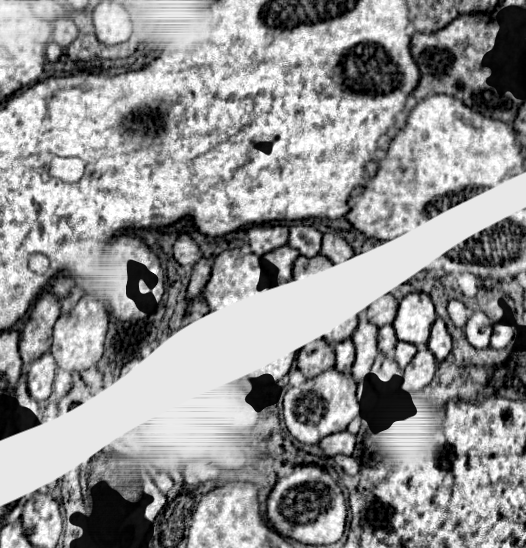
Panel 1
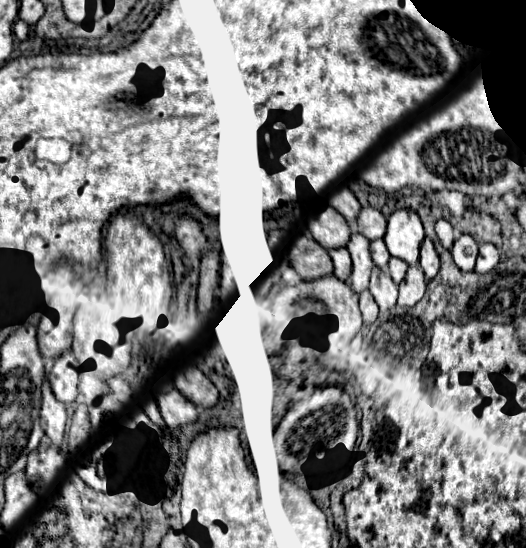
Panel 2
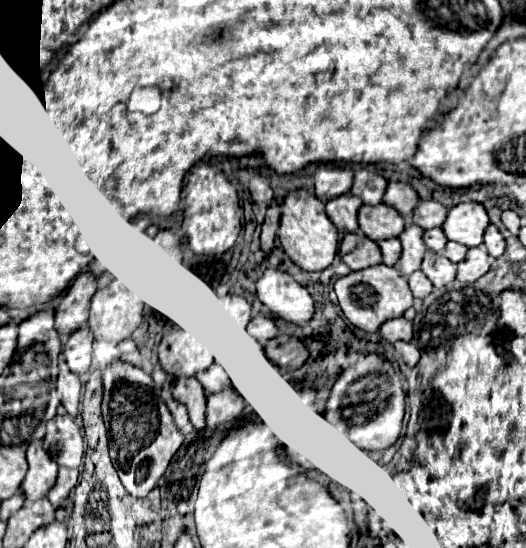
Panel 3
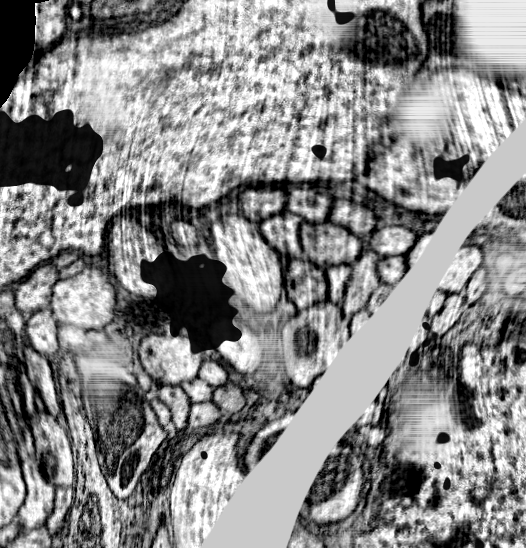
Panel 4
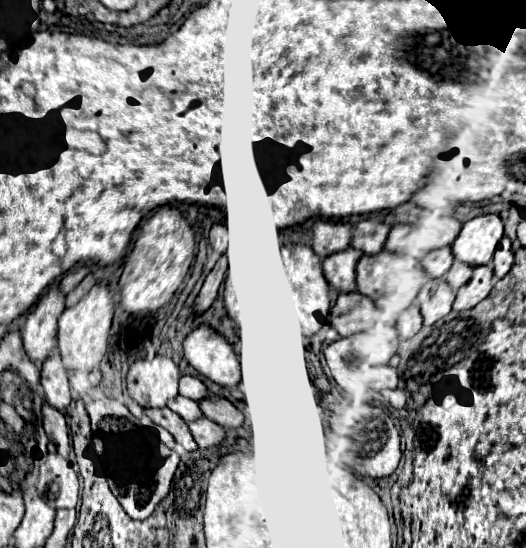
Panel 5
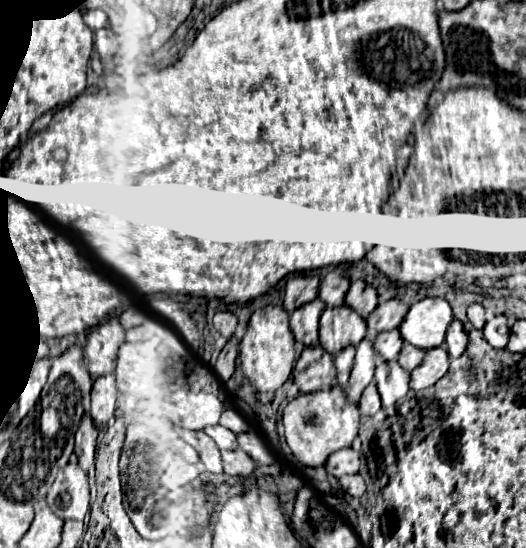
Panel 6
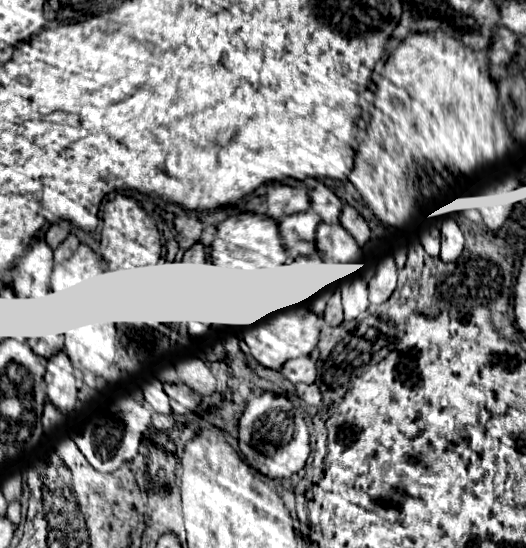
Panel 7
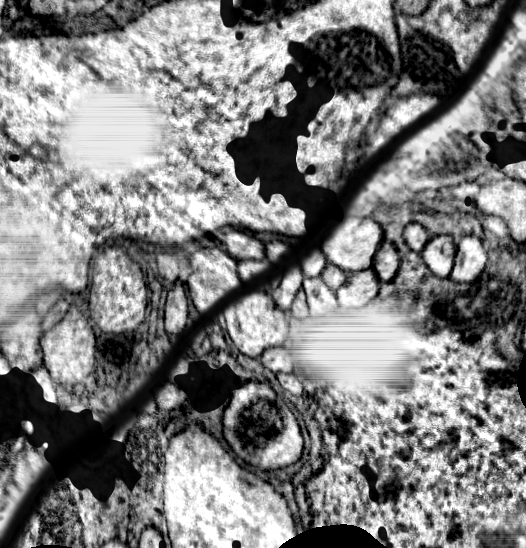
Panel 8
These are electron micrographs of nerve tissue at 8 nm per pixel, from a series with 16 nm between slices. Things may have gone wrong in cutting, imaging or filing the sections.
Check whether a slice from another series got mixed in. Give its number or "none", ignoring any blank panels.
none

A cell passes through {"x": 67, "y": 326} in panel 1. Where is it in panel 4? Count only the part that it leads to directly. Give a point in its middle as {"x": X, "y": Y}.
{"x": 82, "y": 298}

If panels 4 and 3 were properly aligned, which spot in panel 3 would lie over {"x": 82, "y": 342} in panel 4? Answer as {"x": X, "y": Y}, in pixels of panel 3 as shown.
{"x": 111, "y": 356}

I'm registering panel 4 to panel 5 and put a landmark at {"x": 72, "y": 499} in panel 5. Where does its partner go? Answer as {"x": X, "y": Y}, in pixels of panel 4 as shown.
{"x": 68, "y": 476}

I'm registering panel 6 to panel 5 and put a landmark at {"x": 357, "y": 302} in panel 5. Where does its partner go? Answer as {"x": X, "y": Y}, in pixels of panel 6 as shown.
{"x": 319, "y": 356}

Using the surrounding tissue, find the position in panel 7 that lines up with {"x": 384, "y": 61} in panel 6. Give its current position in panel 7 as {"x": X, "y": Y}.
{"x": 343, "y": 10}

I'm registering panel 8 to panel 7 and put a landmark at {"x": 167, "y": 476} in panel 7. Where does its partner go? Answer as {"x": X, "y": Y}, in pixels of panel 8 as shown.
{"x": 149, "y": 469}

